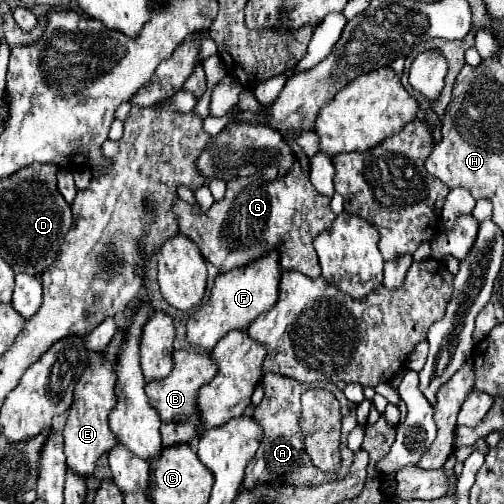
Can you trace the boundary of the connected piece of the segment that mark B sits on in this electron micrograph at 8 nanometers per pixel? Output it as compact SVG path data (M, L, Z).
M174 350L174 368L170 376L158 382L146 384L146 394L154 410L162 418L162 426L166 428L166 446L192 444L202 436L202 416L198 416L198 388L208 384L216 376L216 364L208 354L198 354L190 350Z

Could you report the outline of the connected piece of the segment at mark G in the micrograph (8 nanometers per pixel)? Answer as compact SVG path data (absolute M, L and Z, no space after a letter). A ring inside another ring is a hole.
M294 158L292 170L280 180L266 182L256 176L246 176L230 180L226 186L224 200L212 204L208 212L202 212L198 204L190 206L182 200L174 204L180 232L198 244L202 256L214 264L218 272L246 266L278 248L280 266L284 270L298 270L310 278L320 276L320 264L312 242L322 230L332 226L336 216L330 210L330 198L318 194L298 158Z

